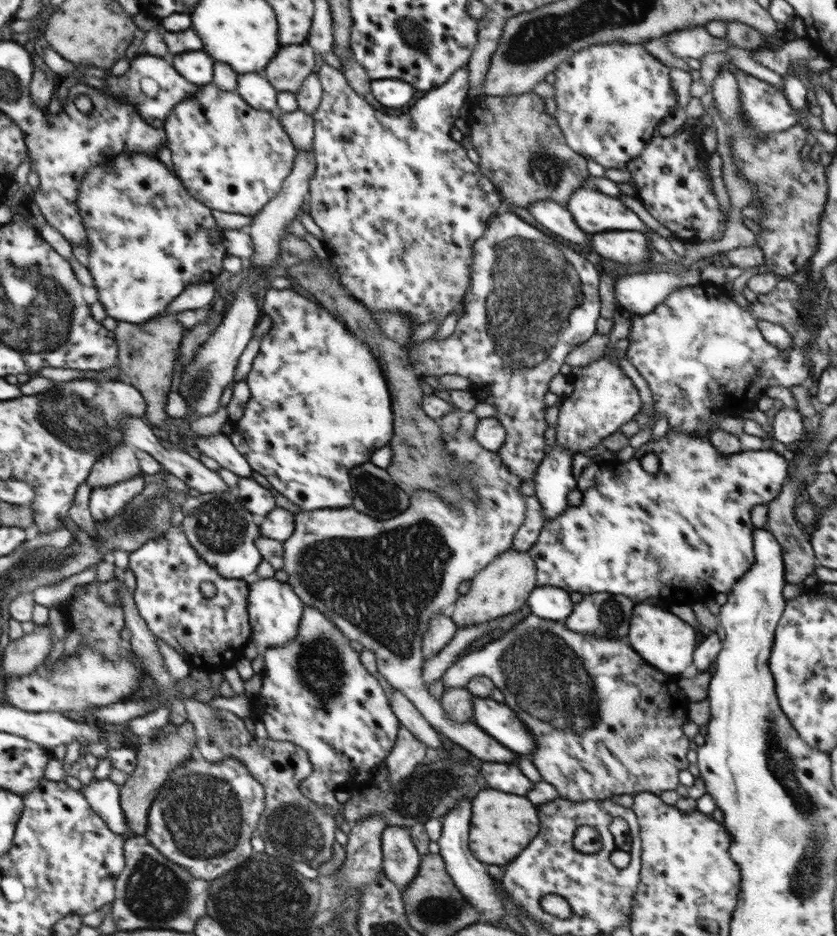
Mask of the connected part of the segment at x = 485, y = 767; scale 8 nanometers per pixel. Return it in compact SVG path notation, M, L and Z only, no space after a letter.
M482 762L480 772L488 780L488 786L494 790L502 790L508 794L518 794L518 796L526 796L526 792L532 790L532 782L514 764Z

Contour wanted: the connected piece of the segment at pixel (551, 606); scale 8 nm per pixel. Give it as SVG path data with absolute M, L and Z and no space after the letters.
M538 586L528 597L531 614L544 620L564 621L573 611L570 593L555 586Z

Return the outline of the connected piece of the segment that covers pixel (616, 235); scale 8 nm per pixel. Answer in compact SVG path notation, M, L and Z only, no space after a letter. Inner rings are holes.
M604 231L590 235L594 255L612 259L622 265L642 265L652 254L640 231Z

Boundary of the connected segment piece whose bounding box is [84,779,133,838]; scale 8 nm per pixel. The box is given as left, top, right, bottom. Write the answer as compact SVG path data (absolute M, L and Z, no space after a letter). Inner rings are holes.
M93 780L89 786L85 786L84 796L90 802L91 809L103 818L112 832L127 838L133 835L121 808L119 790L120 787L110 780Z

